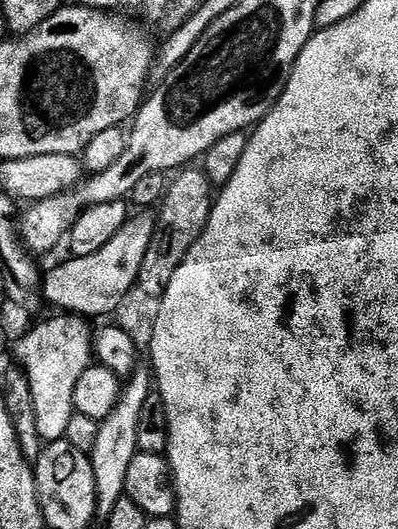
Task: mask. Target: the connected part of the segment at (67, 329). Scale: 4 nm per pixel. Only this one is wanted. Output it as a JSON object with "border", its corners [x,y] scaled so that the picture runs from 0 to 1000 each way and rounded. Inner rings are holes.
{"border":[[[146,590],[138,601],[126,601],[118,609],[78,614],[55,639],[43,641],[45,677],[55,682],[53,705],[70,718],[75,739],[80,741],[80,756],[85,758],[85,784],[90,786],[90,809],[95,824],[108,837],[136,836],[143,828],[168,826],[166,811],[176,805],[176,796],[191,790],[186,773],[186,743],[191,741],[191,726],[201,718],[201,711],[211,707],[221,690],[216,667],[231,662],[231,624],[226,616],[206,601],[193,601],[186,590]]]}

